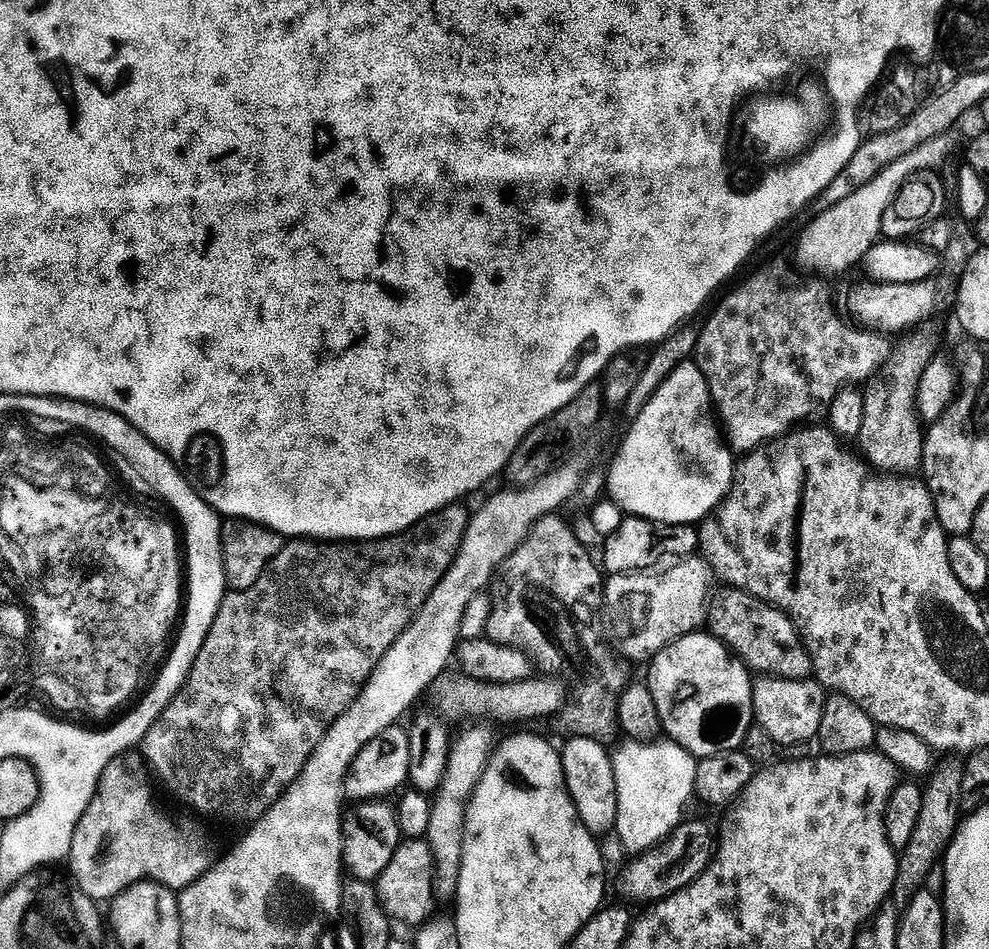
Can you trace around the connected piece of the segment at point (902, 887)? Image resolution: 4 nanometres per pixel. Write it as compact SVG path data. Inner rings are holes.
M952 758L949 764L940 768L940 777L924 788L922 814L918 817L918 827L914 830L914 838L910 838L910 846L902 850L896 870L896 886L894 896L897 901L907 902L916 897L916 893L925 887L928 874L934 864L939 865L962 823L962 778L964 764Z

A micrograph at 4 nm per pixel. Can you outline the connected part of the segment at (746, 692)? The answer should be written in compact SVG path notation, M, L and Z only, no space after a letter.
M707 631L691 632L673 644L667 644L657 656L652 657L650 667L652 669L648 672L646 683L654 694L654 702L658 705L660 715L660 726L663 735L669 741L680 744L697 758L743 749L746 734L754 723L752 715L754 676L748 665L733 655L727 644L723 644Z

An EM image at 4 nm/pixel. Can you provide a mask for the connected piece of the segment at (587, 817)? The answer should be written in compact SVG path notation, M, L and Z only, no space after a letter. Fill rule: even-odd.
M572 736L565 742L564 748L562 744L560 752L560 761L564 767L568 793L572 795L572 801L578 810L581 822L586 826L586 830L590 830L592 835L597 838L603 838L608 831L611 833L615 829L618 818L618 794L616 793L615 768L612 765L613 757L610 755L609 749L606 750L604 747L605 745L599 740L591 740L585 736Z

